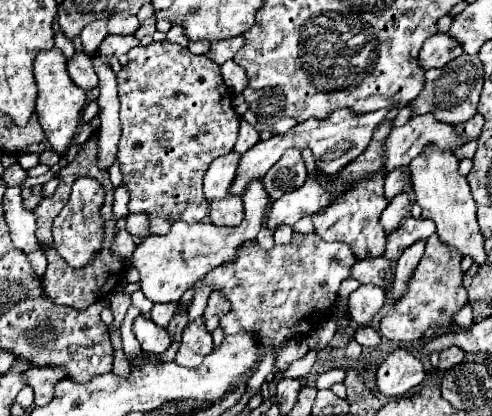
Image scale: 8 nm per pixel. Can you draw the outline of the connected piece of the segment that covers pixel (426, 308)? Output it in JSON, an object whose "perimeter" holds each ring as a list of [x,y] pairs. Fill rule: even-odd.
{"perimeter":[[[432,234],[426,240],[424,256],[416,268],[414,278],[410,280],[408,292],[382,316],[380,320],[380,334],[394,342],[414,342],[420,340],[424,330],[432,324],[438,326],[438,330],[446,332],[452,330],[454,316],[462,310],[466,300],[466,288],[462,286],[462,270],[460,270],[462,256],[458,252],[452,252],[452,248],[446,248],[436,234]]]}

